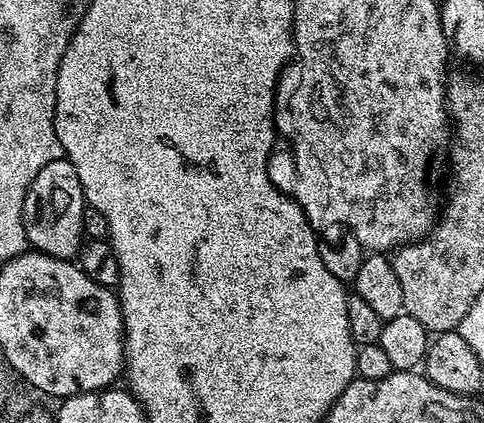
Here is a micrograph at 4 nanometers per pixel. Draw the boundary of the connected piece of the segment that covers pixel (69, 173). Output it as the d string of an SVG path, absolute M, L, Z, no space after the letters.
M65 158L56 162L48 162L48 166L44 166L44 170L40 170L36 174L36 178L32 178L24 198L22 225L26 231L27 245L33 251L43 252L61 260L73 261L78 255L79 248L84 243L82 235L82 209L85 207L87 207L86 196L82 193L80 178L76 178L76 170L72 166L72 162Z

